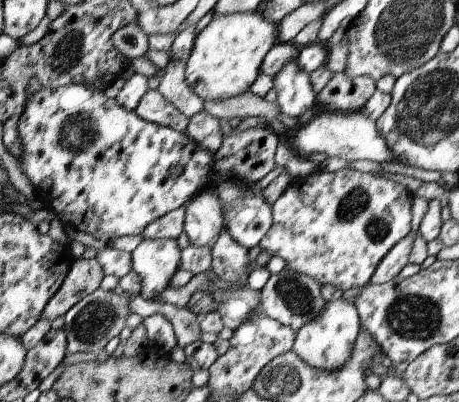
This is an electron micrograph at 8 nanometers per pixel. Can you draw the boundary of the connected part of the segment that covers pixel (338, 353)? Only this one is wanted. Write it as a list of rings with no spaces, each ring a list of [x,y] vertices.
[[[341,297],[336,301],[327,302],[324,311],[314,321],[307,323],[297,331],[293,350],[308,366],[335,372],[341,370],[351,358],[360,330],[360,318],[356,306]]]

